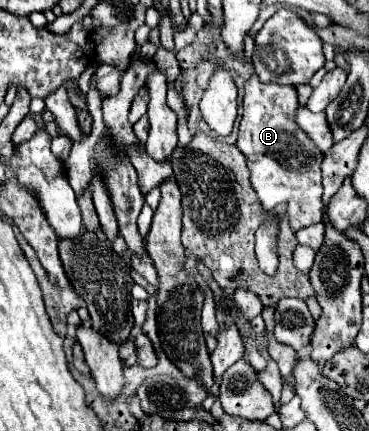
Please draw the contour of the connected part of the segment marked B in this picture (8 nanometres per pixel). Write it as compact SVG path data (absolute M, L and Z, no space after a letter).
M253 74L245 82L245 98L243 98L243 118L239 126L239 138L237 138L237 148L243 152L247 158L247 166L251 170L251 184L263 204L265 210L275 212L277 208L285 208L291 220L293 230L301 230L305 226L323 222L323 202L321 196L317 200L317 190L323 194L321 186L321 160L323 154L319 148L297 128L295 124L295 112L299 108L297 102L297 90L293 86L279 86L279 84L263 84L257 74Z

